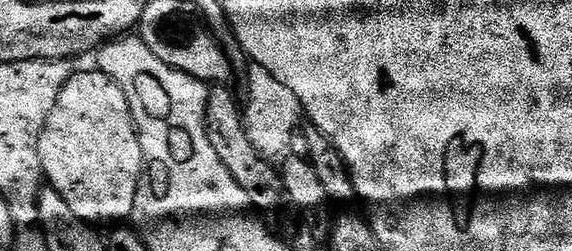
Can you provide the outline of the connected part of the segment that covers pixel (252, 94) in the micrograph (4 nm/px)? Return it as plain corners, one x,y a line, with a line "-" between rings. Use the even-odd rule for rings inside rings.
250,62
248,66
247,93
241,111
242,123
247,139
256,151
267,160
277,161
277,158
280,160
289,152
289,143
298,130
299,119
303,117
301,103
295,93
282,82
275,80
267,69
255,62

